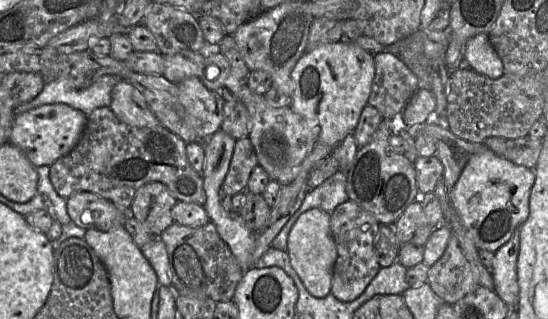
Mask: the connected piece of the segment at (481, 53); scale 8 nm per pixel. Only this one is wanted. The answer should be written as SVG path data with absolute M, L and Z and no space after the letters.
M481 33L468 40L464 59L474 71L491 79L497 79L506 73L487 34Z

